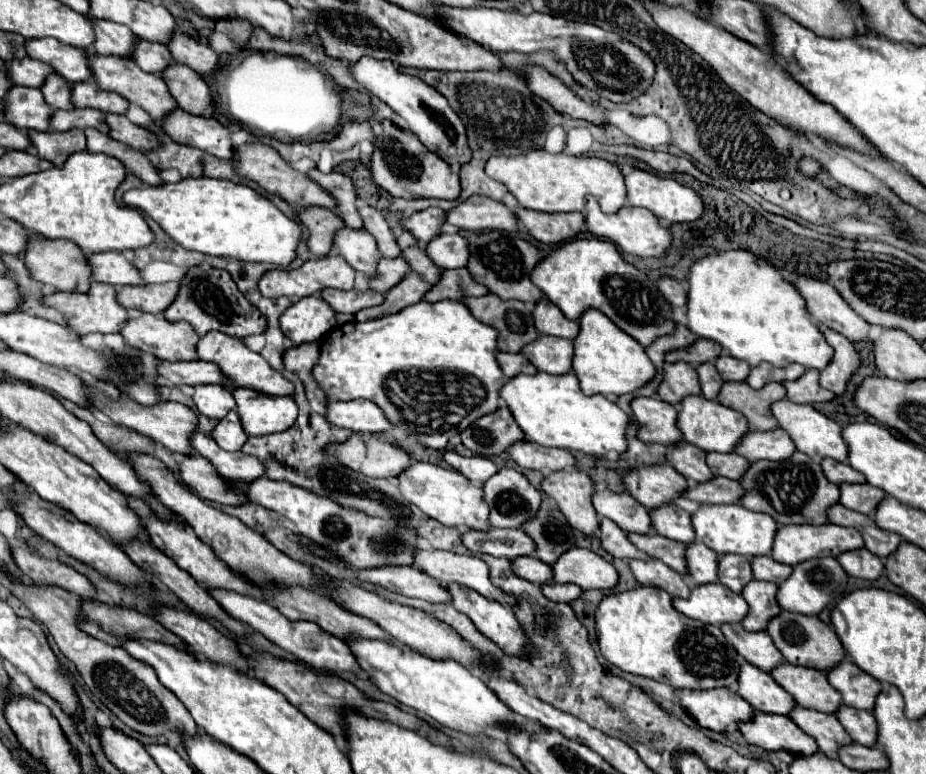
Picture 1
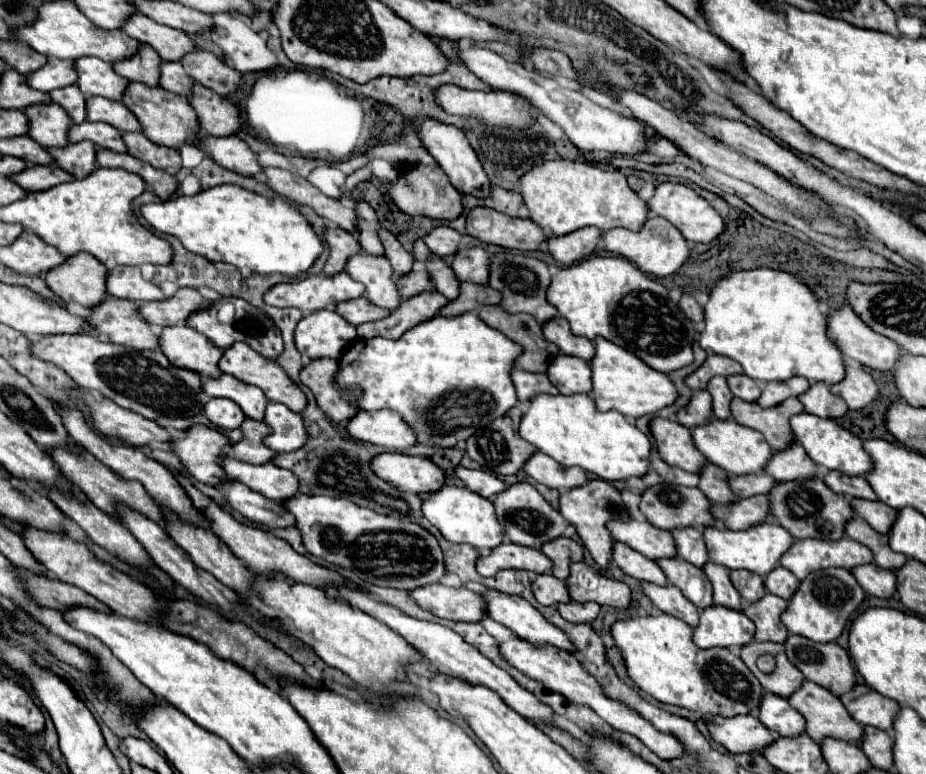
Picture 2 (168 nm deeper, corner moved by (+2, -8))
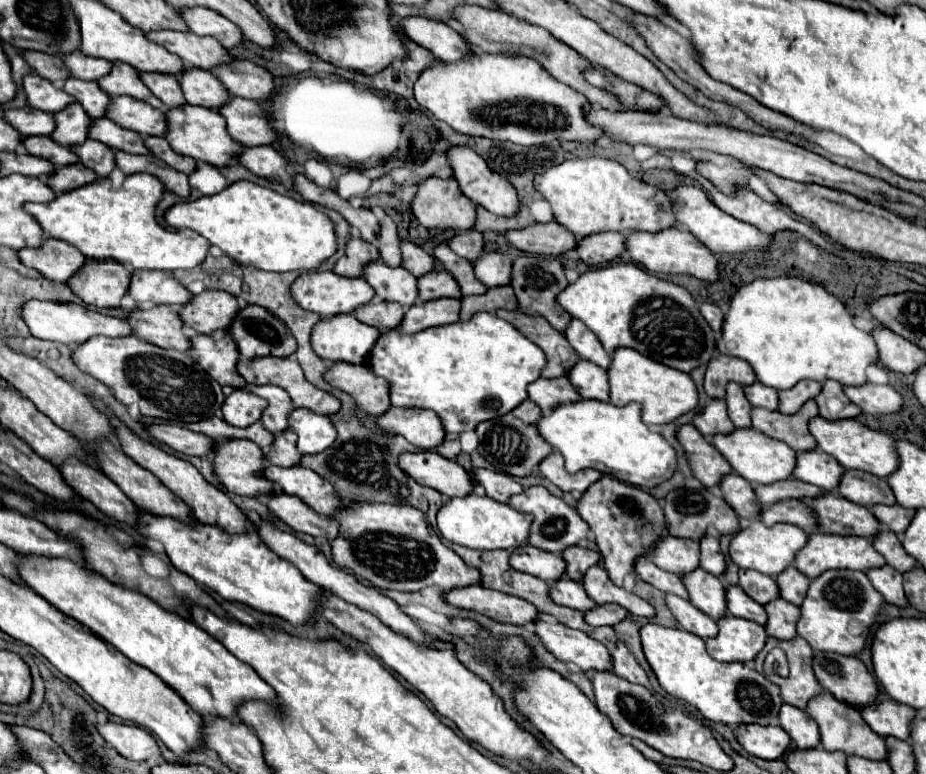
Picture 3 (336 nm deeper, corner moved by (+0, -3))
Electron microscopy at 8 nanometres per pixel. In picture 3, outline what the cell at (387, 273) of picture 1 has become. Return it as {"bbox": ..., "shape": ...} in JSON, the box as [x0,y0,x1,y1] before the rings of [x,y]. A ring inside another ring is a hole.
{"bbox":[419,271,461,303],"shape":[[[433,271],[419,279],[419,303],[441,299],[441,297],[453,297],[461,299],[461,289],[455,277],[451,277],[447,271]]]}

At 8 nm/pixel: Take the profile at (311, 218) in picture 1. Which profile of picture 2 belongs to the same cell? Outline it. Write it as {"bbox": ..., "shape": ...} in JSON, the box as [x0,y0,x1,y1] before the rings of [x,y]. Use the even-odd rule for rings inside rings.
{"bbox":[323,228,361,276],"shape":[[[325,228],[325,240],[327,240],[327,246],[329,246],[329,260],[325,262],[323,272],[327,276],[333,276],[335,272],[341,272],[343,266],[345,266],[345,260],[351,254],[361,250],[357,240],[341,228]]]}

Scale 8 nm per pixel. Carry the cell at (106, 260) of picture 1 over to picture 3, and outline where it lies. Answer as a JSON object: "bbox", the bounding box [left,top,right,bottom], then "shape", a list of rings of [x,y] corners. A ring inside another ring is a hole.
{"bbox":[129,271,193,305],"shape":[[[135,271],[129,295],[137,303],[153,305],[185,305],[193,295],[167,271]]]}

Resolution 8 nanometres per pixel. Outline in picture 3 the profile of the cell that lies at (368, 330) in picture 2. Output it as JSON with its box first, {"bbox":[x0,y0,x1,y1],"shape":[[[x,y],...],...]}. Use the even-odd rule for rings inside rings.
{"bbox":[397,299,461,335],"shape":[[[435,299],[423,305],[413,305],[411,309],[407,309],[405,319],[397,331],[411,335],[429,327],[455,323],[459,321],[459,305],[461,301],[457,299]]]}

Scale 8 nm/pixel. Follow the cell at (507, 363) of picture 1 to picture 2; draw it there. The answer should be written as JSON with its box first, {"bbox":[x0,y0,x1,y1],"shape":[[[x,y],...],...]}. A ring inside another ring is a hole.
{"bbox":[511,368,557,400],"shape":[[[513,368],[511,380],[515,384],[519,400],[531,400],[535,394],[541,394],[541,392],[557,394],[557,388],[549,382],[549,378],[545,374],[533,374],[533,372]]]}

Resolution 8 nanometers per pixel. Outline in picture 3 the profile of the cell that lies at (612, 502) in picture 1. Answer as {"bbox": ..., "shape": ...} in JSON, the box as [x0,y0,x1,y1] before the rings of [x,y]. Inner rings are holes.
{"bbox":[649,535,699,577],"shape":[[[667,535],[651,547],[649,559],[663,571],[683,577],[699,567],[699,543]]]}

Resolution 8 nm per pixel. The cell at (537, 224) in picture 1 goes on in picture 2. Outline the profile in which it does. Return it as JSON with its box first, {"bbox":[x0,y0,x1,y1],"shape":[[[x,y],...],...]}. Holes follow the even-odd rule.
{"bbox":[547,228,601,264],"shape":[[[581,228],[573,234],[565,236],[549,236],[547,238],[547,252],[559,262],[559,264],[573,264],[585,256],[589,256],[597,244],[601,242],[601,230],[599,228]]]}

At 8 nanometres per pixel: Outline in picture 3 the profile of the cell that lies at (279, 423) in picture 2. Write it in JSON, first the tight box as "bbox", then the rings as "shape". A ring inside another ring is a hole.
{"bbox":[289,409,337,455],"shape":[[[295,409],[289,417],[291,429],[299,435],[297,449],[303,455],[315,455],[331,447],[337,433],[331,417],[313,413],[309,409]]]}

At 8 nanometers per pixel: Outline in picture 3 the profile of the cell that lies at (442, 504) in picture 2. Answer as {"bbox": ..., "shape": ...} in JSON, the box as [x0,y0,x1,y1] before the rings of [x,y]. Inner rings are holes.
{"bbox":[437,495,531,549],"shape":[[[467,495],[463,499],[455,497],[437,513],[437,527],[441,535],[457,545],[469,547],[469,549],[517,549],[519,545],[527,543],[529,529],[531,529],[531,515],[525,515],[521,511],[515,511],[509,505],[491,501],[489,497],[479,495]]]}

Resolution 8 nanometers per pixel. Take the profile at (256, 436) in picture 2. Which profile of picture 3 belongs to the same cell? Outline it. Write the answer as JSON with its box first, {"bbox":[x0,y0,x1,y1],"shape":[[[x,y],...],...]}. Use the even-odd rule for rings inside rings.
{"bbox":[267,431,303,467],"shape":[[[283,431],[275,435],[275,443],[267,451],[267,463],[279,467],[295,467],[299,465],[303,455],[297,453],[295,445],[295,431]]]}

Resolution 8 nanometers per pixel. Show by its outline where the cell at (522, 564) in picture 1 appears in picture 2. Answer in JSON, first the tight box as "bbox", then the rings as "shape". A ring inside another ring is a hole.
{"bbox":[533,574,571,606],"shape":[[[541,574],[533,580],[533,594],[543,606],[553,606],[571,600],[565,582],[551,574]]]}

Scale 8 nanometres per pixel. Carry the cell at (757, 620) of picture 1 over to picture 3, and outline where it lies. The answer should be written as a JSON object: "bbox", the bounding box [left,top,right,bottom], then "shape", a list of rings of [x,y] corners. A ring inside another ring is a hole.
{"bbox":[765,599,799,639],"shape":[[[775,599],[765,605],[765,611],[769,615],[767,633],[775,639],[793,639],[797,635],[797,621],[799,621],[799,607],[791,605],[785,599]]]}

